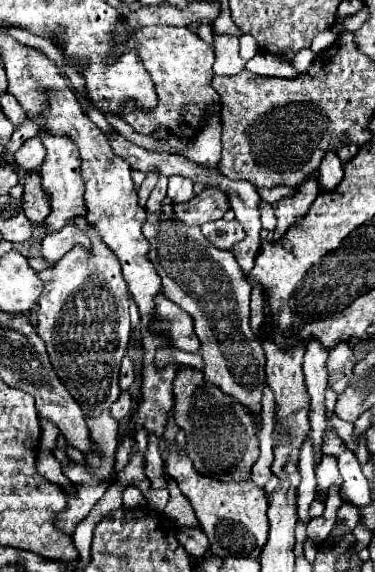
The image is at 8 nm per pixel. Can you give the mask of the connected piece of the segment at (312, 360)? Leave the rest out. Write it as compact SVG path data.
M308 341L306 353L303 356L303 373L310 393L310 421L312 421L312 439L314 439L314 453L316 453L316 463L322 457L320 451L320 439L322 433L326 431L326 417L324 417L324 389L328 383L328 373L326 373L326 357L328 349L322 349L320 341Z

